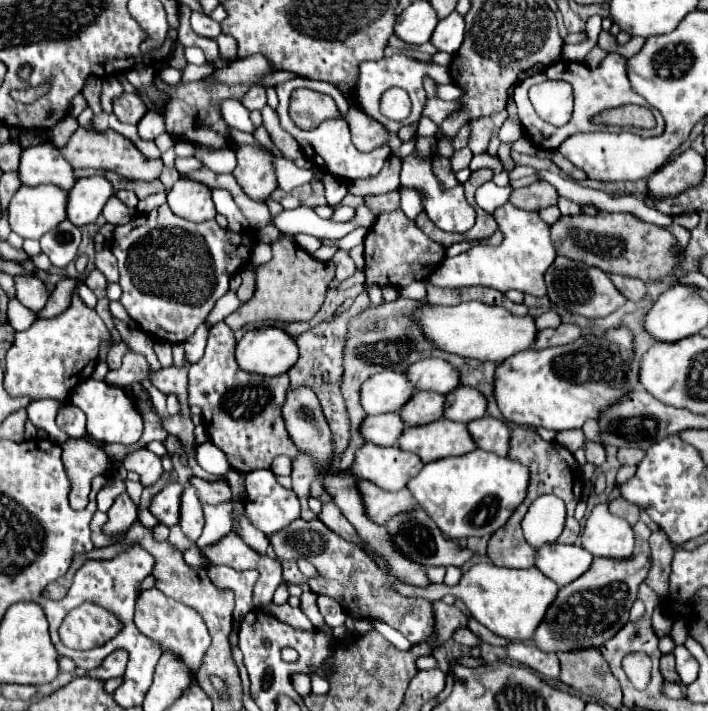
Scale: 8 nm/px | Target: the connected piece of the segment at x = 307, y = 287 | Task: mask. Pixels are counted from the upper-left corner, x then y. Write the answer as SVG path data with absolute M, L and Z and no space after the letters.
M288 240L274 242L274 258L270 262L262 266L246 264L246 268L256 276L256 290L248 302L224 320L232 330L252 322L308 322L320 310L328 282L334 276L332 262L318 262Z

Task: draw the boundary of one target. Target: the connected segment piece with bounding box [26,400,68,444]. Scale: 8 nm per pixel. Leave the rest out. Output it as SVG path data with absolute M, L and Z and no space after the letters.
M34 400L26 406L26 412L28 412L28 418L38 426L38 428L44 428L48 430L50 438L56 440L56 442L66 442L68 436L58 430L54 418L56 418L56 412L58 408L62 406L62 402L56 402L56 400Z

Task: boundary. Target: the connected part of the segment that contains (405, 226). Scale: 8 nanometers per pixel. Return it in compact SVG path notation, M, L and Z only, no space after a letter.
M402 210L382 214L376 224L368 230L364 240L364 258L366 258L366 288L368 284L376 286L406 286L414 280L424 280L432 266L444 260L444 246L430 240L418 226L404 216Z

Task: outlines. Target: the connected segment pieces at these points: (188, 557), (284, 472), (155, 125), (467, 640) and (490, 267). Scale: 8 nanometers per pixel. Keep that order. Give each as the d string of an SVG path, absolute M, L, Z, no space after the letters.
M192 546L190 550L184 552L184 560L186 560L186 564L198 566L198 568L208 568L210 566L210 562L206 562L206 558L202 558L202 552L196 546Z
M278 456L274 462L272 462L272 468L270 468L276 476L290 476L290 458L288 456Z
M148 110L146 116L138 122L138 134L142 140L154 140L156 136L164 134L164 120L158 112Z
M458 628L452 638L454 638L454 642L458 642L462 646L468 646L468 648L472 648L472 646L476 646L480 642L468 628Z
M512 204L500 206L492 215L504 235L504 242L500 246L474 244L470 250L458 254L456 258L446 258L442 264L442 272L430 276L432 284L446 288L490 286L500 292L516 288L526 294L544 296L544 272L556 258L554 246L550 242L550 226L540 220L538 212L518 210Z

